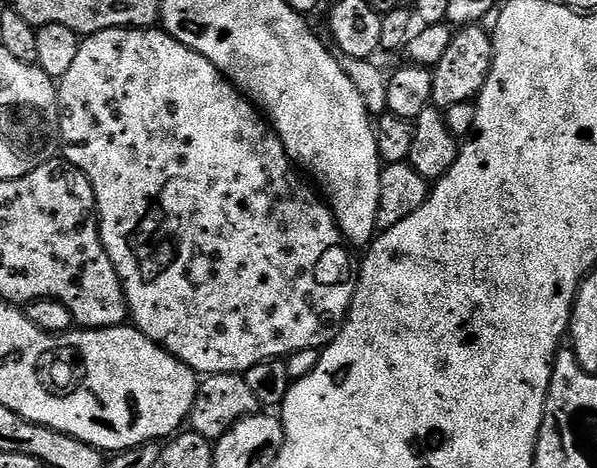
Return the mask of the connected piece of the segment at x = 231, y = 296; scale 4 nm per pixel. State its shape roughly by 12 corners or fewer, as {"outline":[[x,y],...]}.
{"outline":[[163,29],[57,83],[132,326],[198,376],[357,291],[264,114]]}

